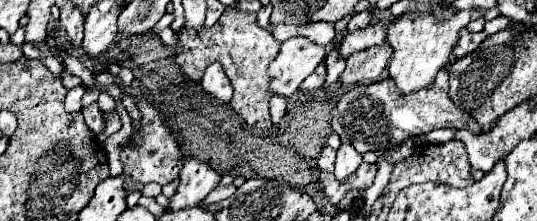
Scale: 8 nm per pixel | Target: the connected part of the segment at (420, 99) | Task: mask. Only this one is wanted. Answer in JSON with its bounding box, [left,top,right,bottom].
[332,68,484,154]

